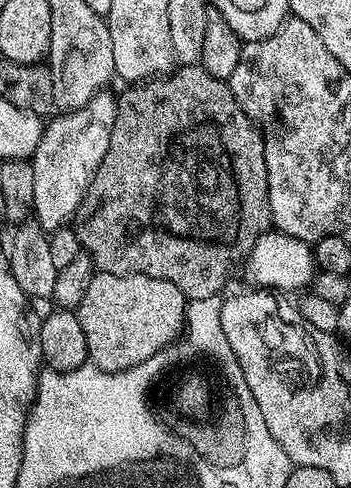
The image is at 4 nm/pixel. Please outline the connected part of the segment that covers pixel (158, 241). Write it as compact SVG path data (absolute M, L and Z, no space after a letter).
M200 64L178 65L167 74L147 78L143 82L129 84L122 94L116 95L117 115L115 128L111 128L111 144L107 144L107 156L95 172L75 215L75 229L81 241L82 251L102 274L142 274L159 280L167 280L185 294L186 299L207 300L218 297L229 282L233 269L238 269L249 257L251 248L259 236L270 229L269 189L267 188L267 160L265 159L265 135L262 127L239 108L228 81L211 76Z

